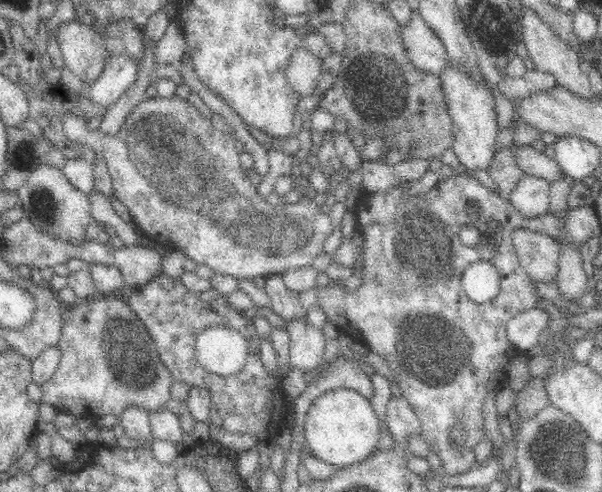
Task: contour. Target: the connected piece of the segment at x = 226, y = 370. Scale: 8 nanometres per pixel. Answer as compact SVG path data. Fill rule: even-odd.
M217 326L207 328L199 334L196 356L209 373L227 377L243 369L248 349L241 334L231 328Z

